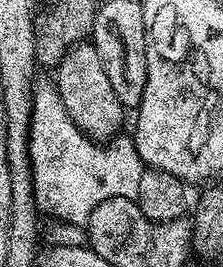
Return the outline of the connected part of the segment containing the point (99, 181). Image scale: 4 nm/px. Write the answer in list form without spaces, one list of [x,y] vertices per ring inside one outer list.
[[[36,80],[33,95],[33,115],[31,116],[31,139],[29,155],[33,167],[33,191],[40,214],[50,216],[56,221],[67,221],[69,224],[86,226],[92,211],[105,199],[129,197],[134,199],[137,187],[141,187],[141,175],[144,171],[143,160],[135,150],[134,140],[130,136],[116,136],[106,144],[92,141],[84,135],[81,127],[73,121],[59,90],[55,88],[54,80]]]

